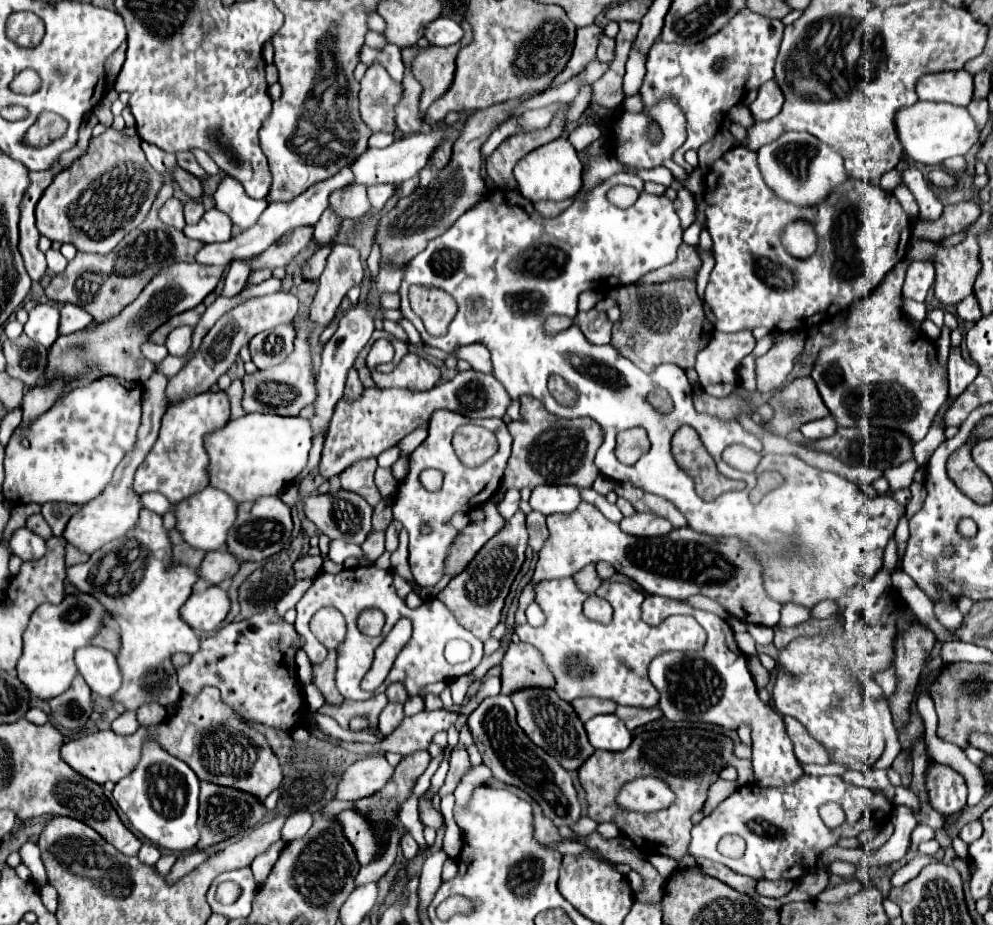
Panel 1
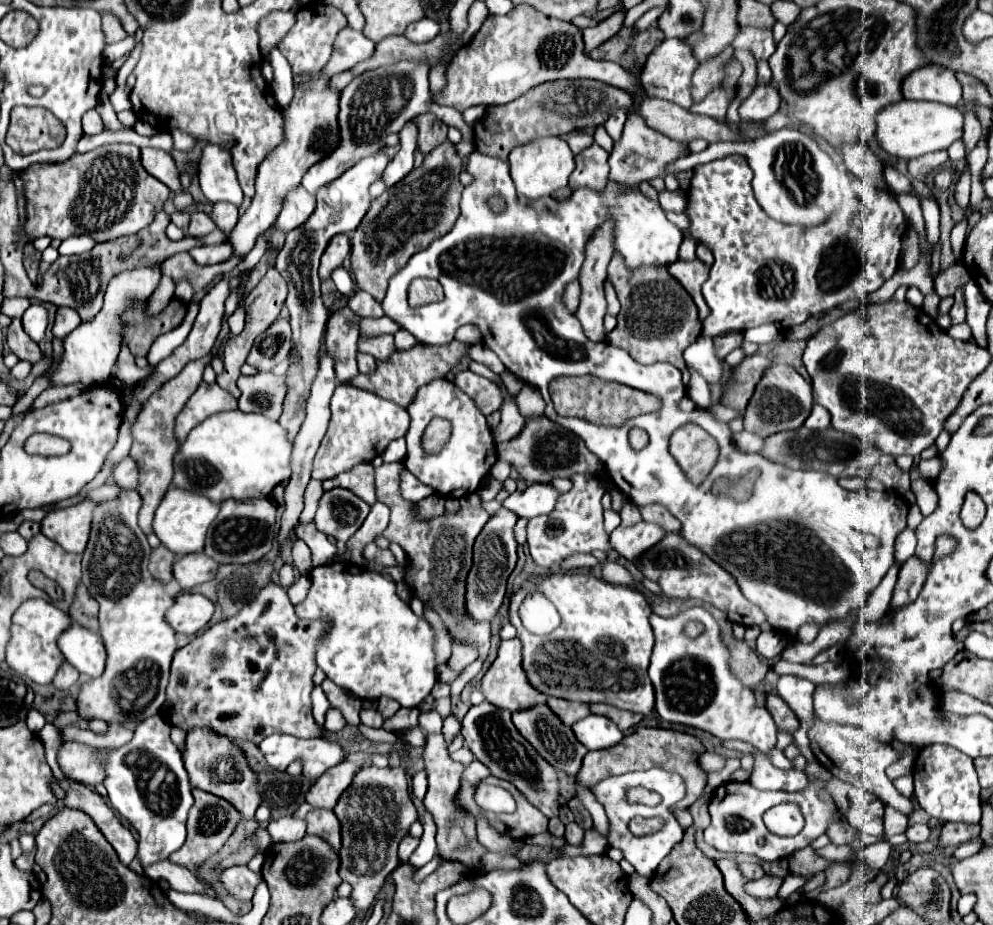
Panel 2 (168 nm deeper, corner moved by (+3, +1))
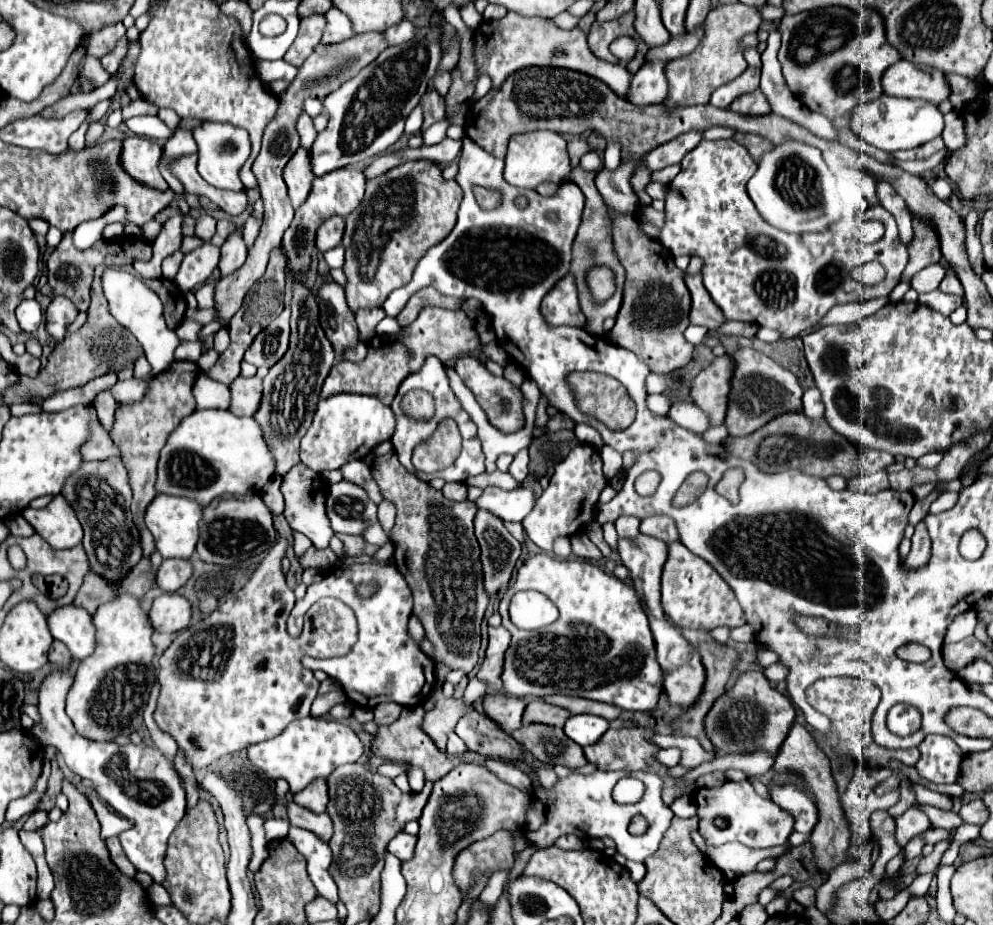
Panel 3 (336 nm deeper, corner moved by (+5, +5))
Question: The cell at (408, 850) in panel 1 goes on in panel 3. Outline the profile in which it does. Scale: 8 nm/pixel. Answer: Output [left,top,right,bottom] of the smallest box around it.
[387,831,417,861]

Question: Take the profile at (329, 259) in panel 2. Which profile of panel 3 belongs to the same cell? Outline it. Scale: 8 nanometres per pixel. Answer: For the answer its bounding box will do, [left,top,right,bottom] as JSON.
[315,215,345,253]

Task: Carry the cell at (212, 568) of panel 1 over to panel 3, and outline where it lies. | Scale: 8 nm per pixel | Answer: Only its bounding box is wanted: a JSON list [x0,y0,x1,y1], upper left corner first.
[155,559,191,591]

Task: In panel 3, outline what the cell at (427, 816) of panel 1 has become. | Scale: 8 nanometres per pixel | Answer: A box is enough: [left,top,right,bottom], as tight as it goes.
[409,767,425,791]

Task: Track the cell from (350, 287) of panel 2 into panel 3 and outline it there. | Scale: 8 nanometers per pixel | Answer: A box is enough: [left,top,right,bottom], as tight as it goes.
[323,245,345,267]

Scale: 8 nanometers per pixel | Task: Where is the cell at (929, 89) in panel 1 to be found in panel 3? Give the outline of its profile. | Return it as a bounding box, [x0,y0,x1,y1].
[883,59,949,105]

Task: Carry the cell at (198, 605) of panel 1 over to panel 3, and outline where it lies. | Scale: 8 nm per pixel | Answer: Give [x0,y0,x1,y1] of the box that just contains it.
[149,593,191,633]

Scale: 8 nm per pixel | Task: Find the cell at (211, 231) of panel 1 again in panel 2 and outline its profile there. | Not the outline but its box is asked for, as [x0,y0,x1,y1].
[211,203,239,235]

